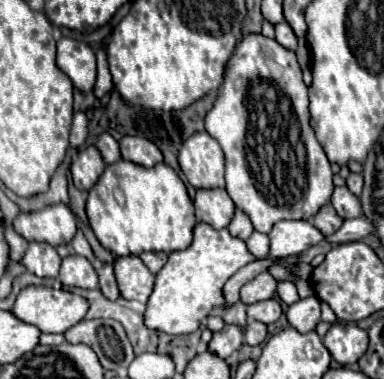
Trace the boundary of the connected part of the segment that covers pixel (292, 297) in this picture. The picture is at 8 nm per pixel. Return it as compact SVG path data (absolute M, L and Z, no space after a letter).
M288 281L278 283L278 297L280 297L280 299L286 303L286 305L296 303L296 301L298 301L298 293L296 293L294 283L288 283Z

